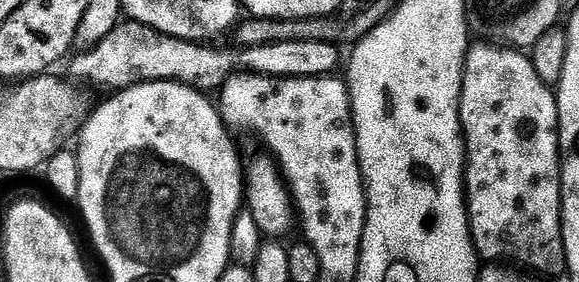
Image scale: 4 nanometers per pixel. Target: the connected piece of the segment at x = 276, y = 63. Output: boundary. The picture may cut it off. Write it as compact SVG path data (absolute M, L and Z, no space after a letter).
M121 21L116 28L98 46L78 57L72 65L72 71L80 79L90 79L111 89L134 87L138 83L184 83L201 93L216 93L224 86L231 75L241 69L251 69L256 73L271 75L278 79L315 79L328 77L340 63L341 49L335 42L322 41L284 41L282 43L264 44L261 47L240 47L236 51L220 52L212 45L201 45L191 39L176 39L172 35L163 35L153 27L147 27L135 21Z

